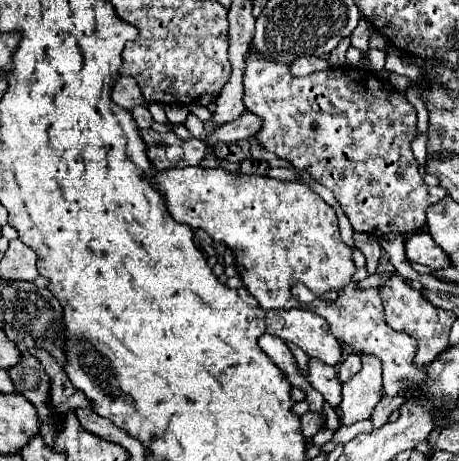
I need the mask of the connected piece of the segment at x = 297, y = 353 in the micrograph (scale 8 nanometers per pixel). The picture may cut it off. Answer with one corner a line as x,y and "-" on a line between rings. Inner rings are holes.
286,343
286,345
288,345
288,349
292,351
292,355
296,359
298,371
306,377
308,375
308,361
310,361
310,357
306,357
306,353
302,353
302,349
298,349
298,345
294,345
294,343

